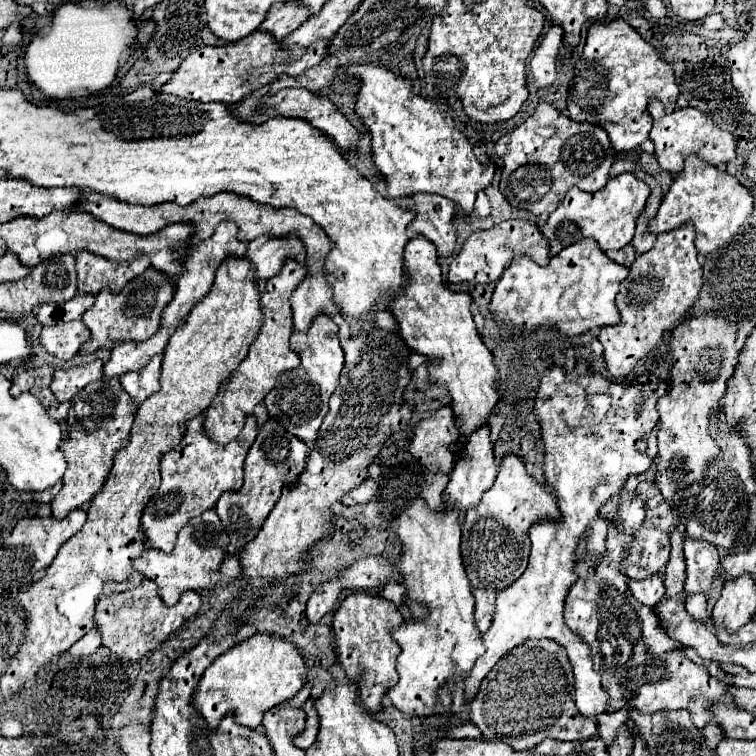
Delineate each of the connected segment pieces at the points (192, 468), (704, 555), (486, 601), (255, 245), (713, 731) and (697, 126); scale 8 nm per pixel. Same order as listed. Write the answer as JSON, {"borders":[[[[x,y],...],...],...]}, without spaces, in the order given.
{"borders":[[[[250,415],[246,419],[242,433],[234,441],[220,445],[212,441],[206,435],[206,431],[200,427],[200,417],[194,417],[188,421],[188,431],[182,437],[180,445],[162,457],[162,463],[160,463],[162,485],[158,493],[148,501],[144,515],[142,515],[142,527],[152,547],[162,549],[166,553],[172,551],[176,537],[180,529],[188,523],[188,519],[198,517],[206,509],[214,507],[218,497],[224,491],[242,487],[244,459],[246,459],[250,445],[256,439],[256,433],[258,433],[258,425],[256,425],[256,419]]],[[[684,533],[684,555],[686,555],[686,593],[712,591],[712,583],[720,569],[720,557],[712,543],[692,539]]],[[[474,589],[474,597],[476,597],[476,613],[474,613],[474,621],[480,633],[486,633],[488,625],[492,623],[492,615],[494,615],[494,601],[496,601],[496,593],[488,591],[488,589]]],[[[296,235],[288,237],[258,237],[248,245],[246,257],[256,267],[256,279],[264,281],[280,273],[284,259],[298,259],[302,255],[302,241]]],[[[710,721],[702,729],[702,735],[704,735],[704,741],[706,741],[706,745],[708,745],[710,751],[714,751],[718,747],[718,743],[724,739],[724,731],[722,731],[722,727],[716,721]]],[[[650,99],[648,103],[648,115],[652,117],[652,131],[650,131],[650,139],[654,143],[654,153],[656,159],[660,163],[660,167],[664,171],[670,173],[680,173],[684,159],[688,155],[698,155],[704,161],[712,163],[712,165],[720,165],[720,163],[728,163],[736,157],[736,137],[728,131],[722,131],[710,117],[706,117],[702,111],[694,109],[694,107],[684,107],[684,109],[676,109],[672,113],[660,113],[660,101],[658,99]]]]}

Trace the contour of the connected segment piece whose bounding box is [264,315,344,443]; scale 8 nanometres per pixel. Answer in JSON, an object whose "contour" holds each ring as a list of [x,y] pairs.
{"contour":[[[318,315],[308,333],[294,331],[294,337],[298,339],[296,343],[300,367],[296,371],[280,375],[276,387],[272,389],[272,393],[266,395],[264,403],[270,417],[276,417],[276,421],[280,421],[280,425],[288,433],[310,443],[316,439],[322,419],[328,413],[328,399],[338,385],[338,377],[344,365],[344,351],[338,343],[338,325],[326,315]]]}

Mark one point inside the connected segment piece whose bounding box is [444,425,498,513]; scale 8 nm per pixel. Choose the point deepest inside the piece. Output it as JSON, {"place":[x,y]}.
{"place":[475,471]}

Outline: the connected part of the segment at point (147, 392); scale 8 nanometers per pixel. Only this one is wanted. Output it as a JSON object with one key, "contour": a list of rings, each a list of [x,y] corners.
{"contour":[[[152,357],[152,361],[146,365],[144,371],[126,373],[124,377],[120,377],[120,385],[130,395],[134,407],[140,407],[152,393],[160,391],[158,385],[160,365],[162,365],[162,357]]]}

